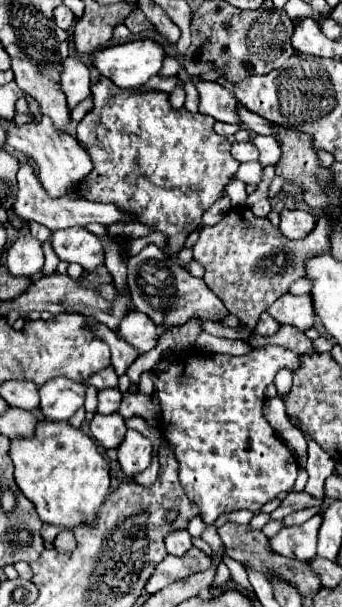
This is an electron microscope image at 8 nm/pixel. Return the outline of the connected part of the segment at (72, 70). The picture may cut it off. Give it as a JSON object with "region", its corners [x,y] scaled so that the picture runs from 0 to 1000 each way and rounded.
{"region":[[[202,94],[184,104],[178,147],[196,157],[196,173],[208,180],[219,173],[231,173],[243,163],[254,163],[266,157],[266,150],[260,150],[260,114],[237,100]]]}

